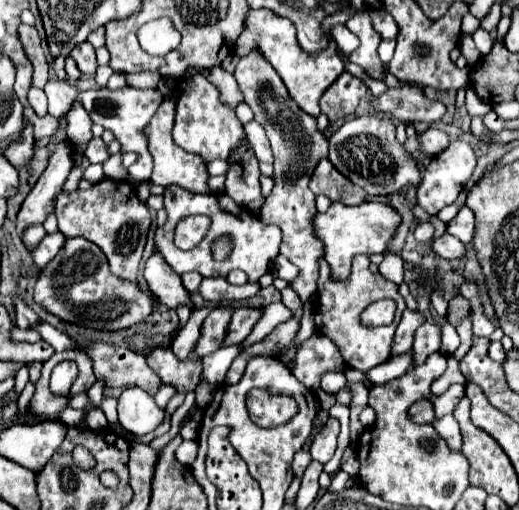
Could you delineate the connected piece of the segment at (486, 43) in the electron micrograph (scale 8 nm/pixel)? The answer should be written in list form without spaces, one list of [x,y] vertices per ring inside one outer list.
[[[481,27],[473,33],[473,41],[475,41],[477,49],[481,51],[481,55],[487,55],[487,53],[491,51],[491,47],[493,47],[493,39],[491,39],[491,35],[489,35],[485,29],[481,29]]]

